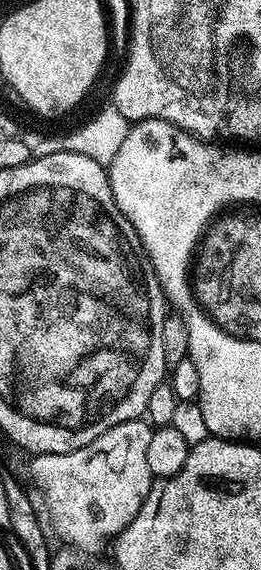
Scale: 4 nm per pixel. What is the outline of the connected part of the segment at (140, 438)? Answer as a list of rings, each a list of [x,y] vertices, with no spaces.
[[[135,420],[116,424],[116,428],[108,428],[104,436],[96,436],[92,444],[76,448],[76,452],[35,454],[29,459],[30,478],[34,481],[35,488],[42,493],[42,502],[46,505],[45,517],[48,522],[50,517],[55,532],[66,541],[63,543],[67,547],[79,552],[94,552],[97,546],[117,539],[119,532],[126,530],[128,524],[132,524],[152,485],[152,476],[148,472],[148,440],[151,437],[150,423],[145,420]]]

